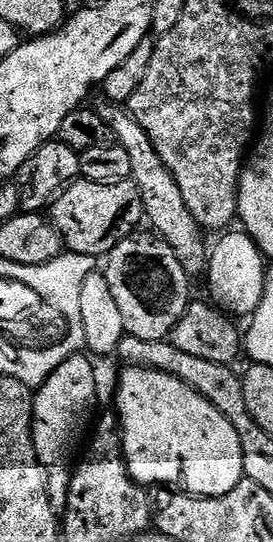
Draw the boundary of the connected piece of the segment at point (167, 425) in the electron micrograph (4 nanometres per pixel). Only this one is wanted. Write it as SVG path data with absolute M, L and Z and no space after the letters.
M127 365L122 368L123 376L119 379L119 392L115 395L115 403L119 406L117 410L117 418L123 436L123 460L127 463L131 476L135 478L135 482L140 485L176 485L180 483L182 490L188 495L198 495L205 499L213 497L221 497L225 493L229 493L233 489L237 489L237 485L245 478L245 449L238 439L237 429L224 417L217 408L214 407L201 393L191 388L185 380L173 377L165 371L158 371L156 367L137 367Z

